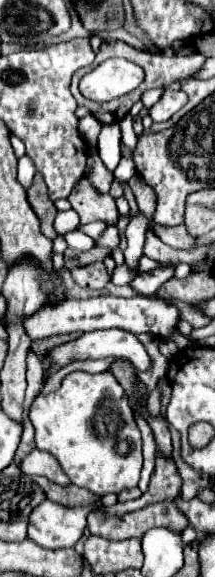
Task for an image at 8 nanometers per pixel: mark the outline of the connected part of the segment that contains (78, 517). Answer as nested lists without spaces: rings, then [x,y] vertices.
[[[107,494],[95,506],[57,506],[55,502],[45,500],[29,516],[29,540],[43,548],[59,550],[73,548],[85,532],[87,514],[98,506],[112,506],[117,503],[116,494]]]

